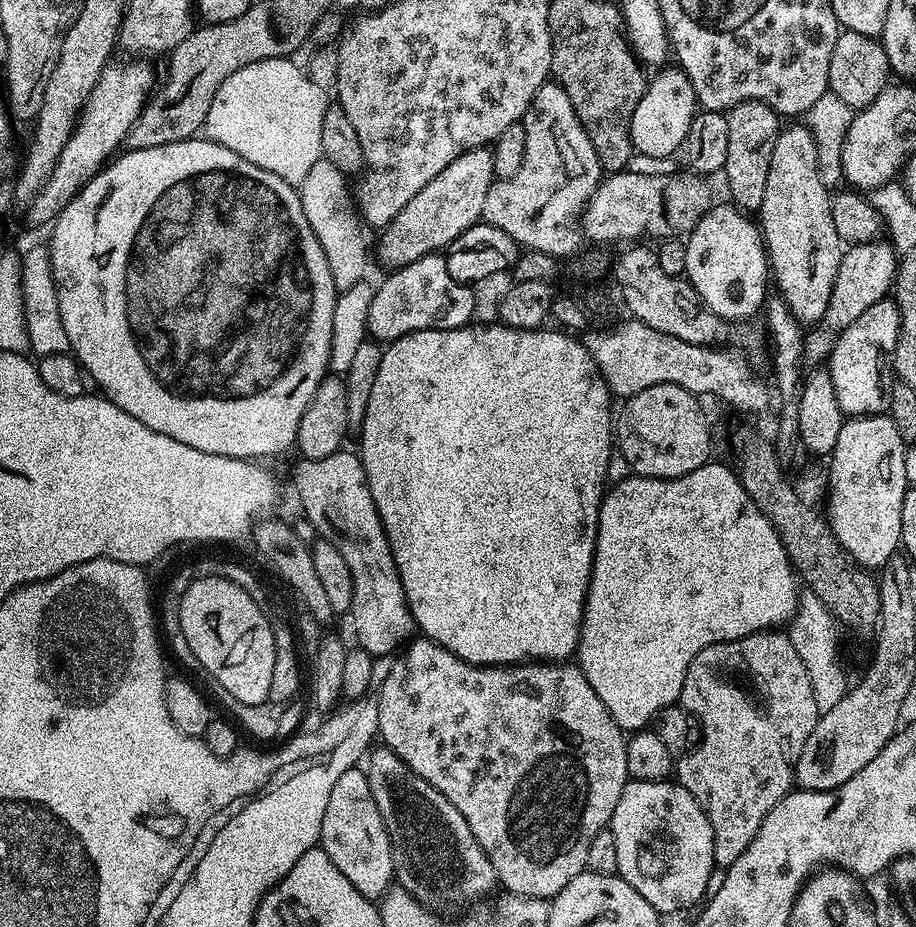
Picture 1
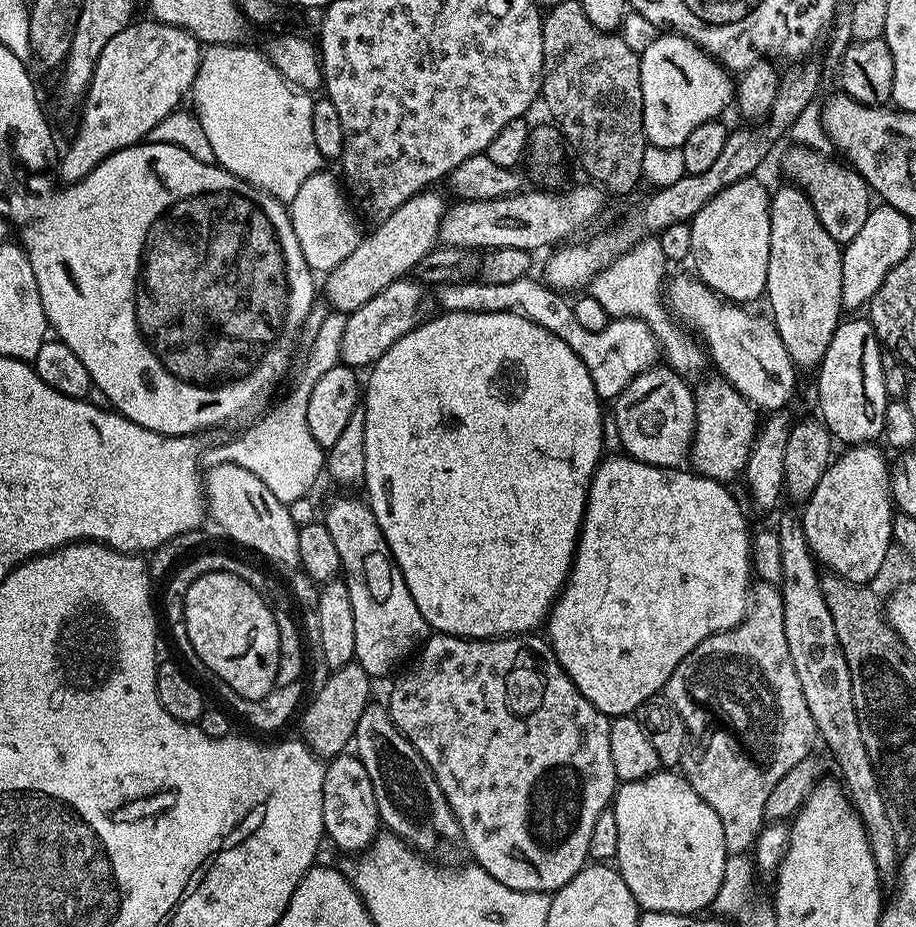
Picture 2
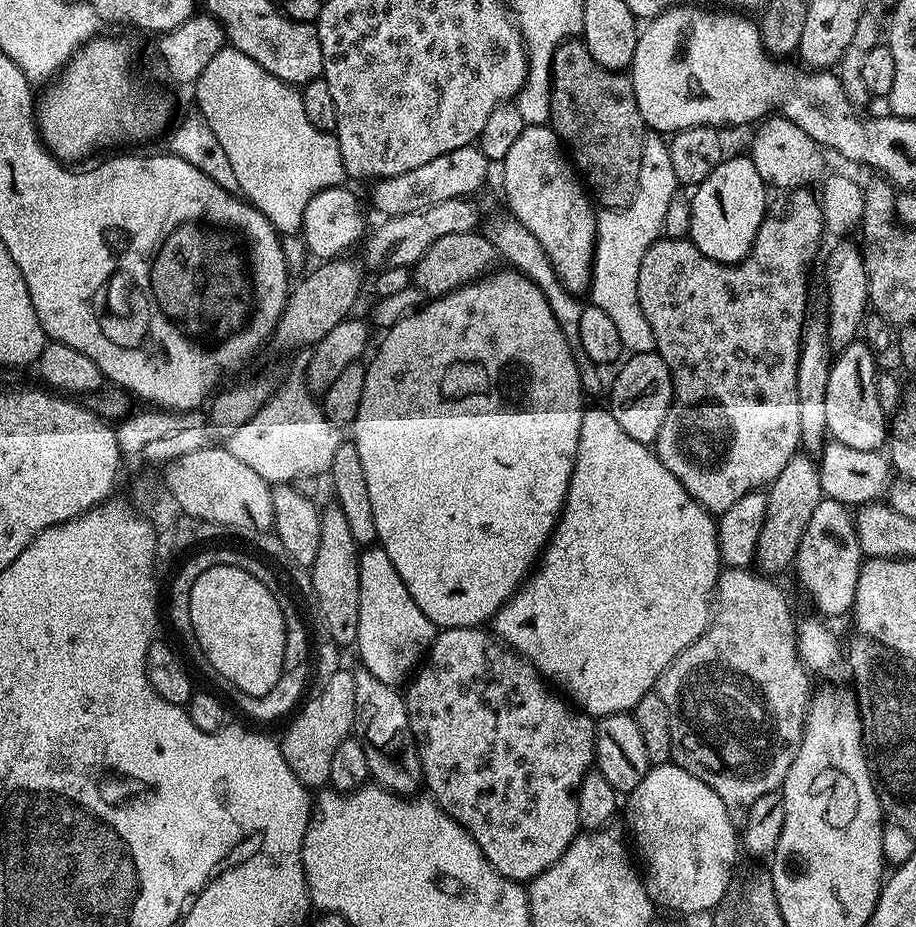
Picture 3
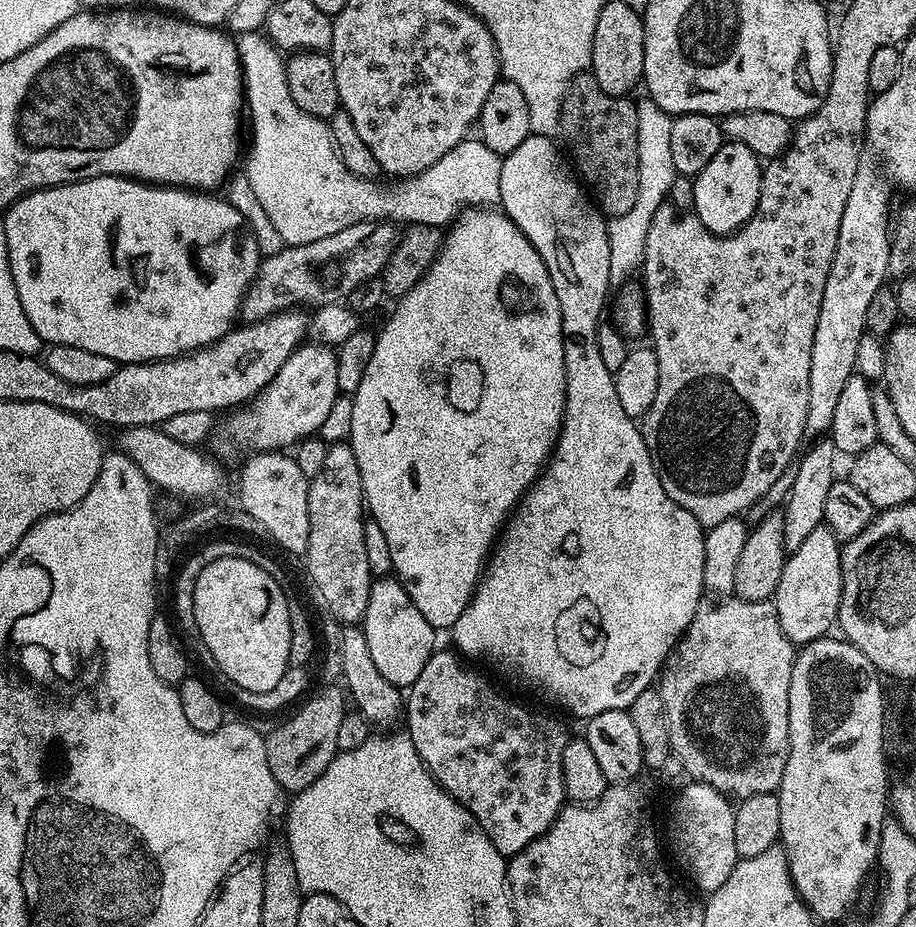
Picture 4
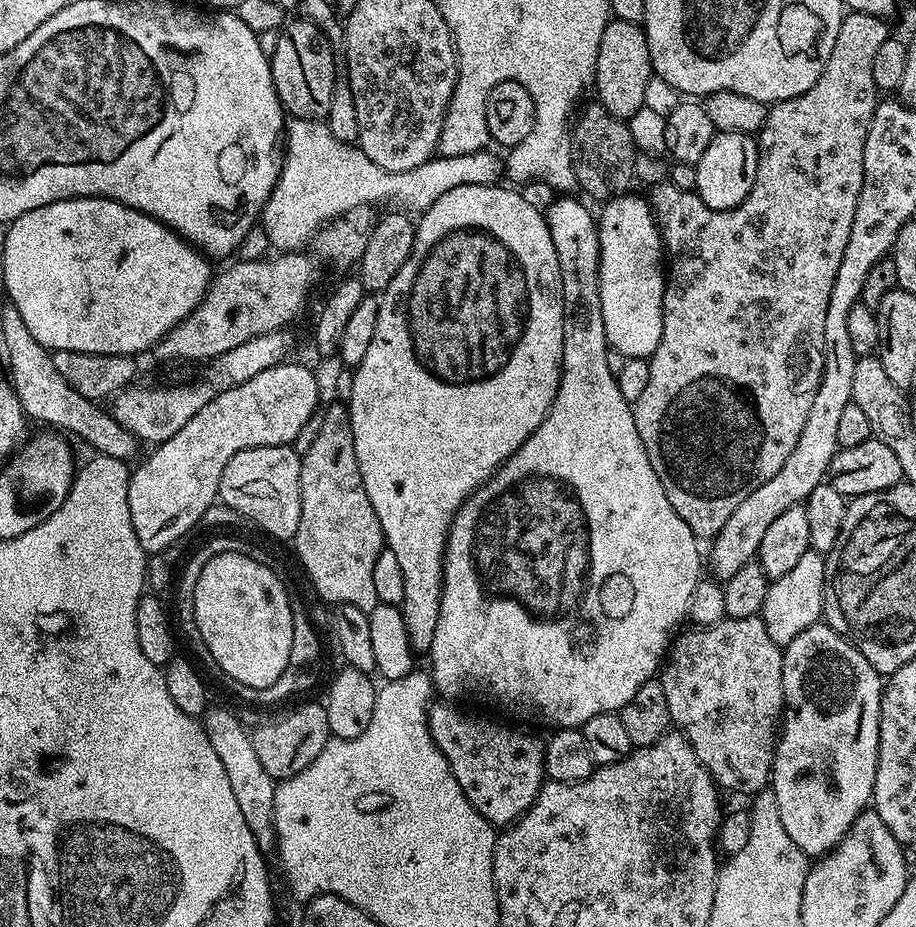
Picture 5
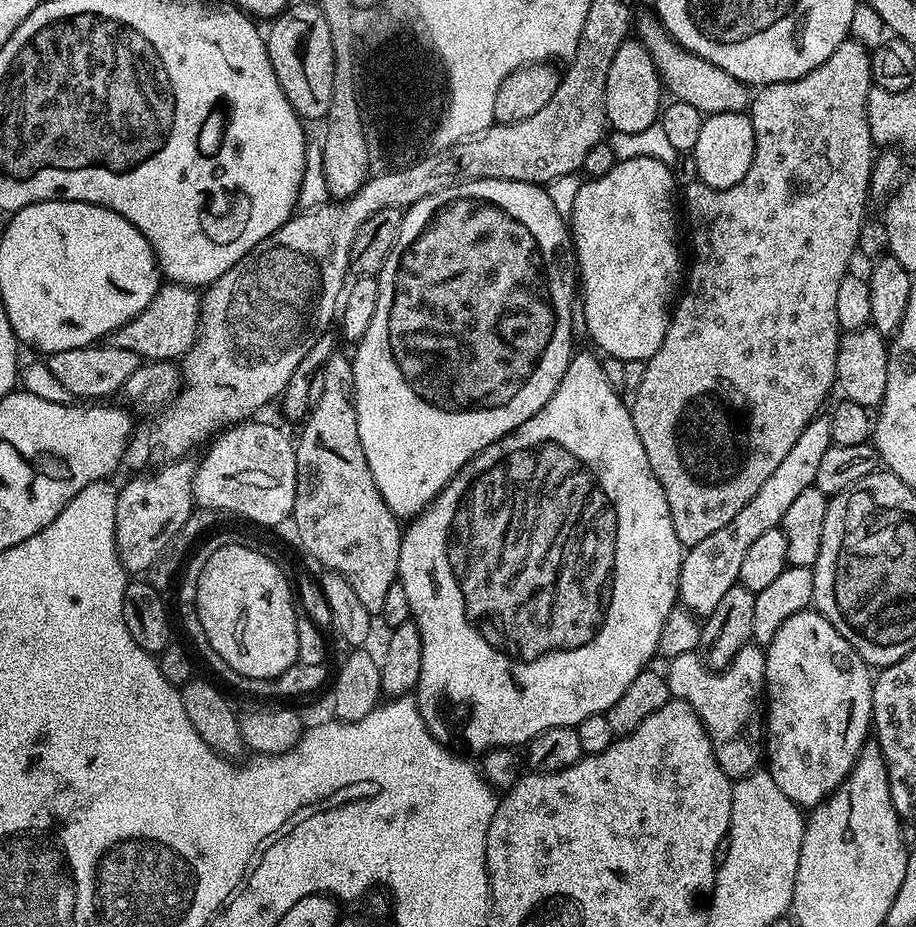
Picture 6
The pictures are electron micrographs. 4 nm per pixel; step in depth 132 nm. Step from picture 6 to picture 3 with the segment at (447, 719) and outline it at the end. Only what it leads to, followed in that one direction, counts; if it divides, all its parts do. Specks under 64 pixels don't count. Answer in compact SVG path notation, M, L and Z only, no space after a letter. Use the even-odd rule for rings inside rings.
M548 124L525 126L514 146L510 146L510 154L506 154L502 168L504 196L512 211L509 213L526 226L538 242L542 242L565 290L573 294L587 293L592 283L592 263L596 258L598 212L585 185L578 179L577 169L566 155L555 128ZM585 407L578 448L580 455L576 457L576 469L570 478L564 508L560 512L560 521L556 524L552 537L548 539L548 546L538 561L538 570L533 571L520 585L520 589L512 595L511 600L496 611L494 625L496 624L497 629L495 628L494 632L519 656L525 656L538 669L545 681L556 680L555 687L583 711L589 714L628 712L630 706L635 706L644 697L645 691L651 689L654 682L660 679L660 673L668 668L668 664L674 662L674 658L682 654L682 650L690 646L692 641L699 638L708 628L714 611L716 579L721 573L716 551L716 520L713 519L713 513L697 504L694 497L682 486L682 482L678 482L674 474L670 474L666 466L660 464L660 459L651 447L628 438L607 407Z

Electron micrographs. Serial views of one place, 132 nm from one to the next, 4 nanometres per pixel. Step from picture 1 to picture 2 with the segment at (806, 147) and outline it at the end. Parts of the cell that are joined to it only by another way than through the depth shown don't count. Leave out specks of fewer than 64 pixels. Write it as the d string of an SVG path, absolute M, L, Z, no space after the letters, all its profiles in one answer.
M785 185L776 192L774 190L769 201L770 262L767 264L766 300L769 300L772 310L770 319L776 324L782 343L797 369L815 369L822 362L836 328L842 323L842 244L826 232L807 195L795 185Z

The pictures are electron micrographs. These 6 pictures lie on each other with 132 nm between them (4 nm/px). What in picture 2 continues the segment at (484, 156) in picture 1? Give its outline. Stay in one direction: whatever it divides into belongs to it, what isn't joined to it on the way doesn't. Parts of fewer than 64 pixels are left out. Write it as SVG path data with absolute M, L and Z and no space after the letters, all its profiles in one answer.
M425 190L412 196L404 203L401 208L394 210L394 214L390 214L390 218L379 221L375 225L376 228L372 233L364 234L358 242L358 246L351 251L350 256L345 261L327 273L325 284L322 284L322 292L328 295L328 300L332 303L331 307L337 312L350 313L358 310L358 306L362 306L366 302L370 302L370 298L374 298L374 294L382 294L382 290L386 290L386 286L390 286L395 280L405 279L417 266L418 262L422 262L422 258L426 258L426 254L437 247L440 239L440 223L446 211L446 203L442 197L436 193L436 190Z

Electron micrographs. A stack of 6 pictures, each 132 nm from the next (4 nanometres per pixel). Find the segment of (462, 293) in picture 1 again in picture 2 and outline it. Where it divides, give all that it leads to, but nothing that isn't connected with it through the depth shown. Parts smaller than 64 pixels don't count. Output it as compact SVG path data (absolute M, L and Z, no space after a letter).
M412 278L395 280L382 294L374 294L370 302L358 306L358 310L347 313L345 330L342 333L342 344L340 359L343 363L352 366L357 362L355 360L368 360L375 362L398 342L410 330L414 330L417 324L425 319L424 313L424 291L425 285Z

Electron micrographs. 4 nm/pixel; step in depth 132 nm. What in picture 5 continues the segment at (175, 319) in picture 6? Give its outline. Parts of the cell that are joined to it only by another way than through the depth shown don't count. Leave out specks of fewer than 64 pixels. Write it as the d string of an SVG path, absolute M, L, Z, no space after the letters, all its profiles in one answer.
M284 250L279 254L269 255L261 260L244 261L237 259L236 264L229 266L225 272L217 271L213 275L208 292L194 311L182 322L167 329L156 341L154 355L160 360L200 360L207 362L218 354L226 354L226 350L234 350L242 346L242 342L250 342L250 338L258 338L262 334L270 334L279 328L288 328L291 320L304 308L308 295L316 288L320 280L320 268L300 250Z

